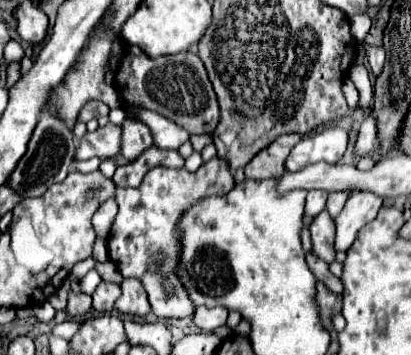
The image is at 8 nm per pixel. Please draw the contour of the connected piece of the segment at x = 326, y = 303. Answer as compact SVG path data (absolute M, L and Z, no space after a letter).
M322 282L317 283L317 302L319 302L321 322L327 330L333 328L333 316L341 312L341 296L328 290Z

